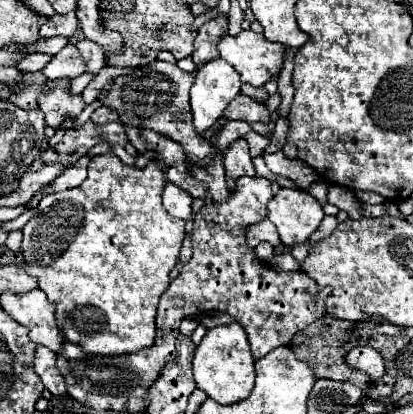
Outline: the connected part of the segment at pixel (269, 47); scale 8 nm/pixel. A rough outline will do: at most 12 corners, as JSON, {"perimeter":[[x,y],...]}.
{"perimeter":[[251,29],[225,33],[217,49],[263,87],[281,71],[285,45]]}

